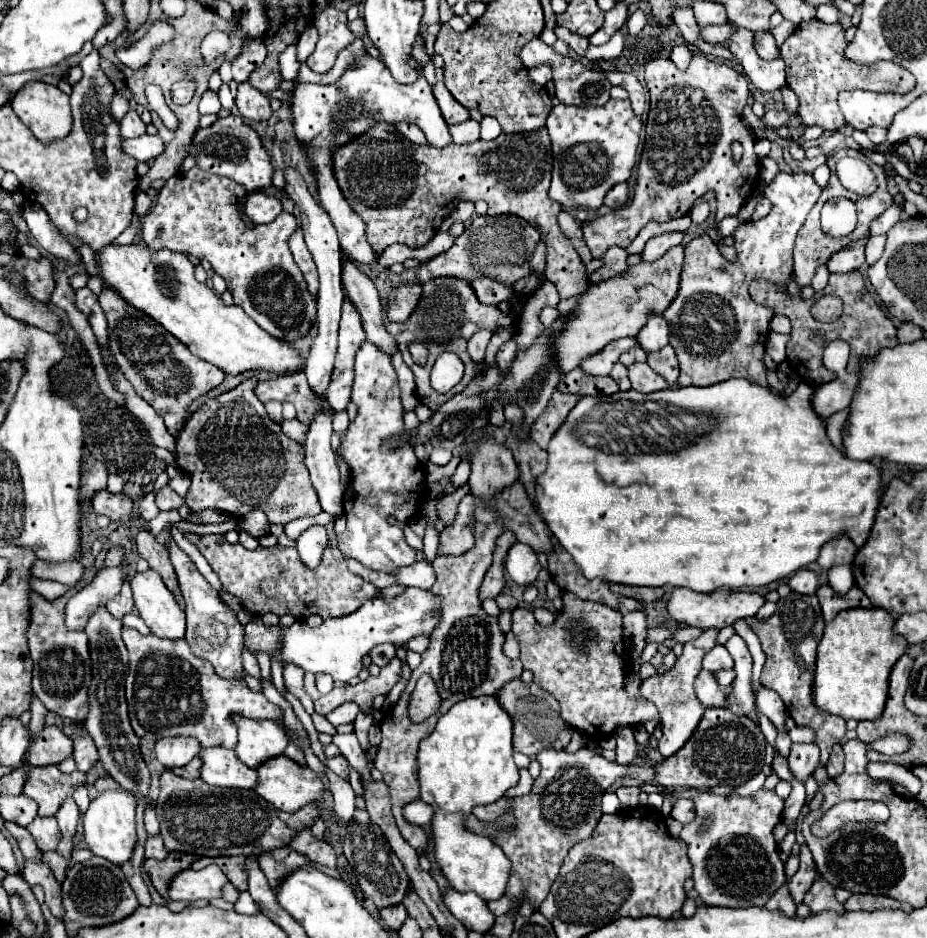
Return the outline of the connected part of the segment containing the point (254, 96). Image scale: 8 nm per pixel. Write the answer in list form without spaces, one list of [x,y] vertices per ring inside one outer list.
[[[249,82],[239,84],[235,104],[237,104],[239,114],[253,122],[269,120],[269,116],[273,114],[271,106],[269,106],[269,98],[265,94],[261,94],[259,90],[253,90],[253,86],[249,86]]]

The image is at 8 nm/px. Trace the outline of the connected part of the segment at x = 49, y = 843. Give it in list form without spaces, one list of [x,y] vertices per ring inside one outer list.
[[[37,816],[27,826],[27,830],[33,834],[33,838],[35,838],[35,842],[37,842],[41,852],[55,850],[59,840],[61,840],[61,832],[59,832],[59,826],[57,826],[55,818],[41,818],[41,816]]]

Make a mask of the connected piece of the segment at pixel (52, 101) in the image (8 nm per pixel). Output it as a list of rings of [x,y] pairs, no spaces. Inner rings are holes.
[[[27,82],[13,98],[11,108],[15,114],[21,118],[21,122],[35,134],[35,138],[43,144],[49,144],[53,140],[61,140],[71,132],[71,106],[69,106],[69,96],[61,92],[53,84],[43,84],[43,82]]]

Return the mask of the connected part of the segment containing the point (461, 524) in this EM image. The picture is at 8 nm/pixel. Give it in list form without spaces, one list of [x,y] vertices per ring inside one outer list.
[[[467,494],[459,504],[453,524],[443,528],[443,532],[439,532],[437,556],[461,556],[473,546],[473,530],[471,530],[473,508],[475,500],[471,494]]]

